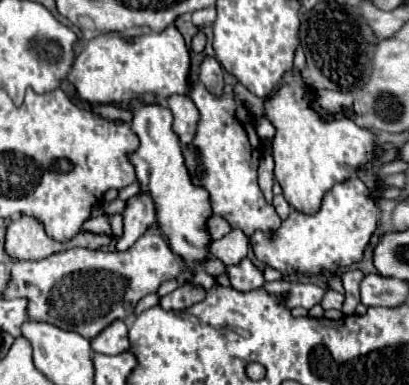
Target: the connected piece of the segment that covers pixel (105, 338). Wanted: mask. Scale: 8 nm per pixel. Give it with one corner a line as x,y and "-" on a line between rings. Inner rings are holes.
115,320
95,340
91,340
91,346
95,352
101,352
101,354
121,354
129,350
127,324
123,320

